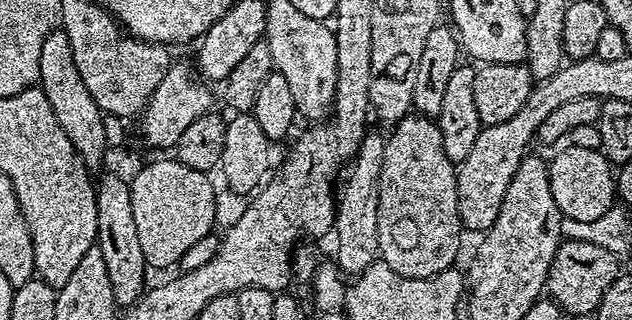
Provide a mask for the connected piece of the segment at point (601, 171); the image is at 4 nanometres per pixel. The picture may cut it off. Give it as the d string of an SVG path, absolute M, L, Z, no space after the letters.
M566 144L564 148L558 148L553 161L551 157L548 162L551 195L555 195L562 218L569 220L570 217L573 223L591 223L591 219L607 215L609 208L615 204L614 166L609 164L600 149L586 151L571 144Z

